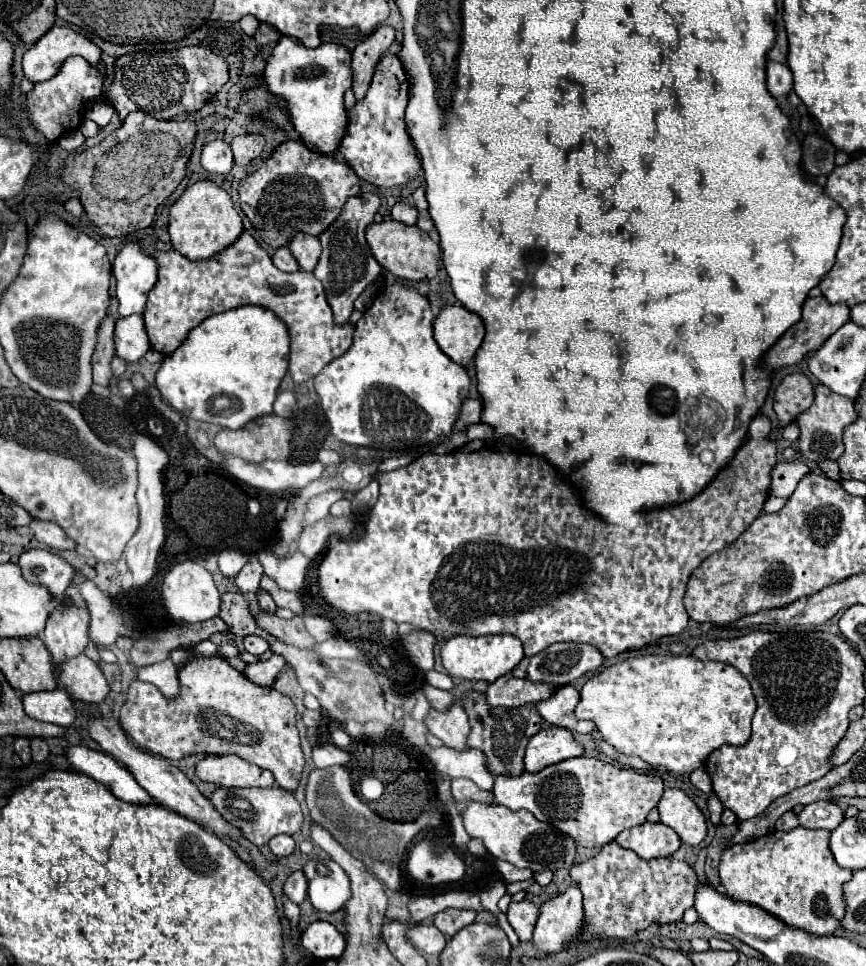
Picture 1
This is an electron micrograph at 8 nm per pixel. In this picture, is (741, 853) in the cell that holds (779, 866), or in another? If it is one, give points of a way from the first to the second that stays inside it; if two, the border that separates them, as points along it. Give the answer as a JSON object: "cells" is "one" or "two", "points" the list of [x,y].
{"cells":"one","points":[[773,874],[754,870],[750,860]]}

